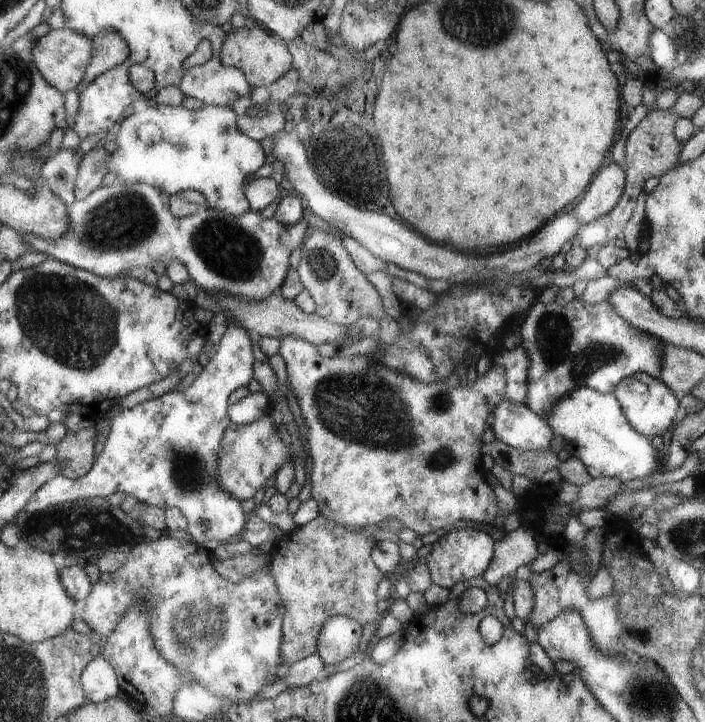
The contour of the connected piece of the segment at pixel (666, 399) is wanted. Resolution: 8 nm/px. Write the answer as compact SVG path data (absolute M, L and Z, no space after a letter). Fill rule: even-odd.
M635 372L619 380L611 390L621 414L635 432L653 437L665 433L677 418L678 398L659 380L645 373Z

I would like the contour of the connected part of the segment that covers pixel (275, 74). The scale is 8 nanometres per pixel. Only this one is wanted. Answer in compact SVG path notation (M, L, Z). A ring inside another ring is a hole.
M256 24L252 28L233 29L228 33L221 48L221 62L225 66L243 70L251 86L263 87L277 82L294 67L294 55L279 35L264 25Z

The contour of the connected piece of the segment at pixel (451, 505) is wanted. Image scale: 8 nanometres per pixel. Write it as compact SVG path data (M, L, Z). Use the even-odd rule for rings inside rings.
M287 334L285 338L280 339L280 342L279 354L287 366L288 385L297 398L301 416L305 421L305 426L307 426L307 444L312 457L311 496L318 502L320 514L327 516L329 520L333 520L341 526L345 526L347 530L365 530L365 528L377 526L385 520L397 520L418 537L457 521L493 523L493 518L497 516L497 502L492 487L484 479L480 464L482 457L480 450L481 434L487 426L485 419L505 396L505 370L502 363L494 363L483 375L477 374L473 382L462 383L446 379L423 384L423 382L417 382L405 374L397 374L393 370L381 368L381 366L377 366L377 362L371 360L371 356L365 356L361 353L353 356L341 357L335 354L331 358L323 357L319 354L319 348L315 344L299 338L297 334Z

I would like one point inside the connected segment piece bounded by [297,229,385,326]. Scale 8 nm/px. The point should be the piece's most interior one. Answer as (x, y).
(342, 294)

